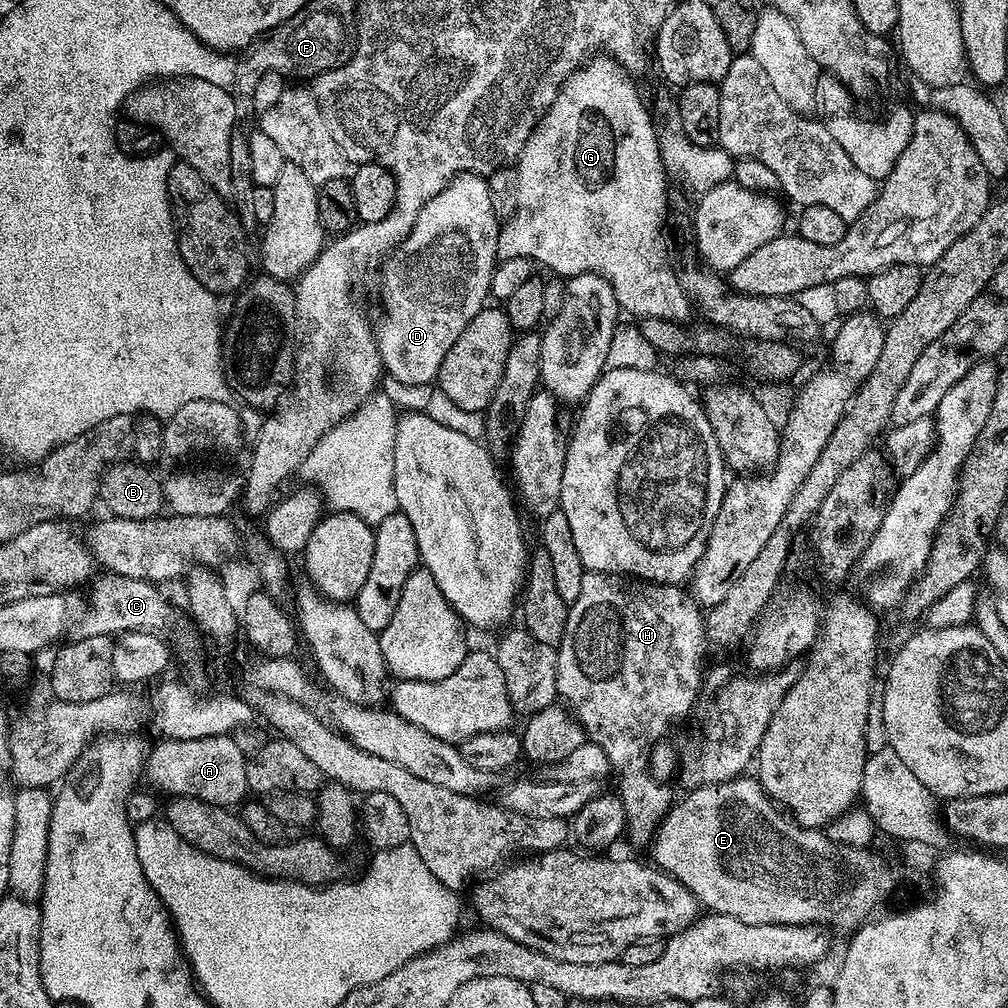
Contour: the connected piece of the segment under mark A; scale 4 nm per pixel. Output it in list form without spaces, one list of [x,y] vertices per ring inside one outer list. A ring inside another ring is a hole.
[[[231,735],[207,736],[206,738],[194,738],[193,740],[170,740],[161,739],[160,745],[149,751],[146,761],[146,776],[149,776],[162,791],[168,792],[169,797],[192,796],[196,800],[205,800],[211,804],[236,806],[249,795],[248,783],[246,782],[246,770],[248,769],[249,757],[235,744]]]

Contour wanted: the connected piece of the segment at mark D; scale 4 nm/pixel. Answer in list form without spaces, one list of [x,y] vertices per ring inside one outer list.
[[[461,172],[456,176],[444,189],[434,198],[430,198],[430,202],[422,208],[422,214],[418,216],[418,222],[414,224],[410,230],[410,234],[404,239],[403,244],[395,249],[394,257],[396,261],[388,268],[388,277],[384,280],[384,321],[378,324],[375,329],[376,338],[380,345],[380,359],[383,367],[397,380],[400,384],[428,384],[437,379],[440,375],[440,367],[444,359],[468,326],[472,319],[482,311],[489,303],[490,293],[492,291],[492,275],[498,263],[496,251],[498,250],[498,238],[502,227],[502,220],[496,217],[496,204],[494,201],[494,193],[483,175],[475,172]]]

